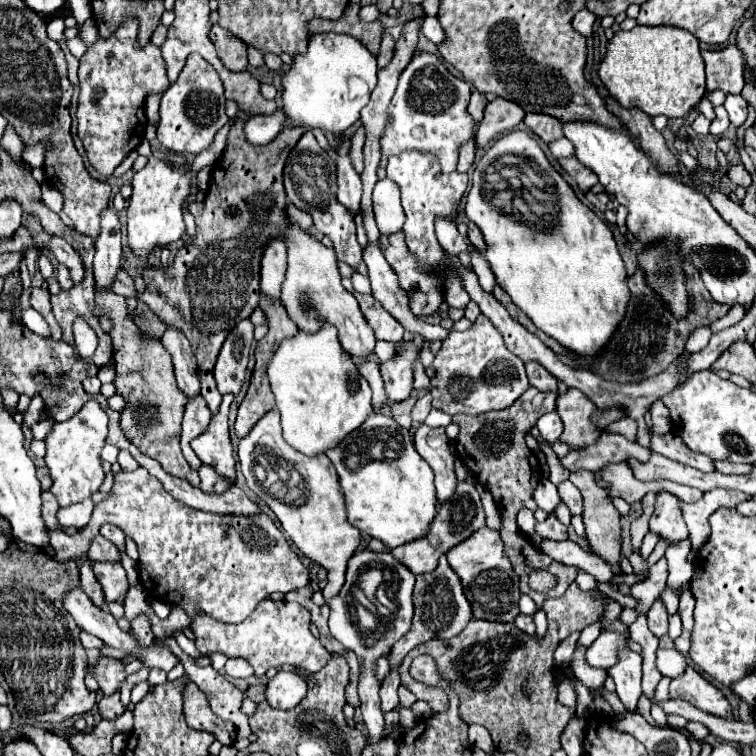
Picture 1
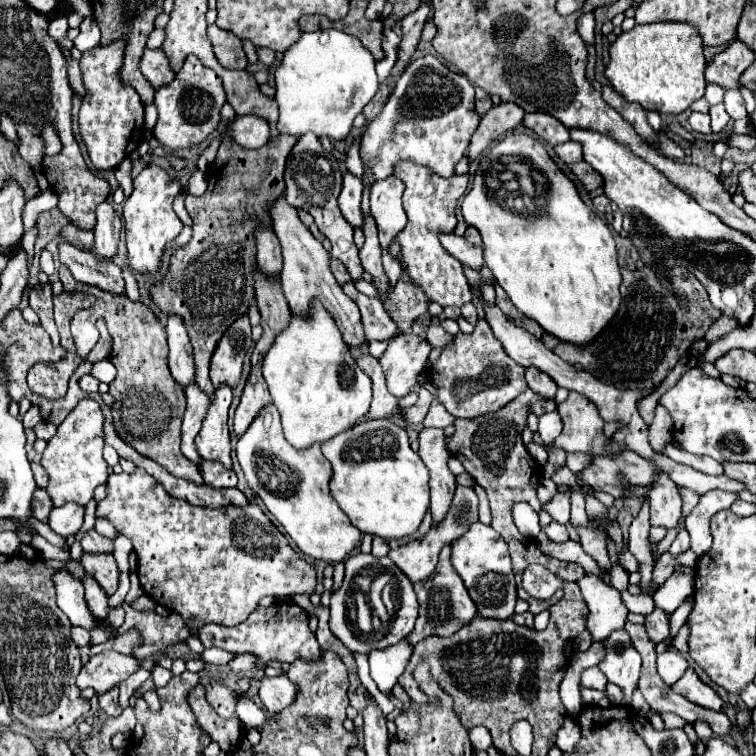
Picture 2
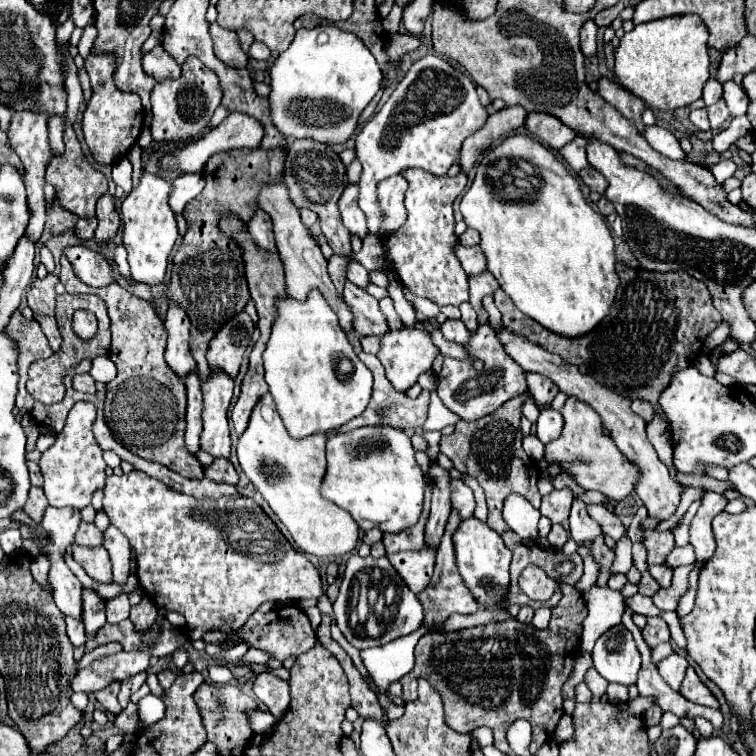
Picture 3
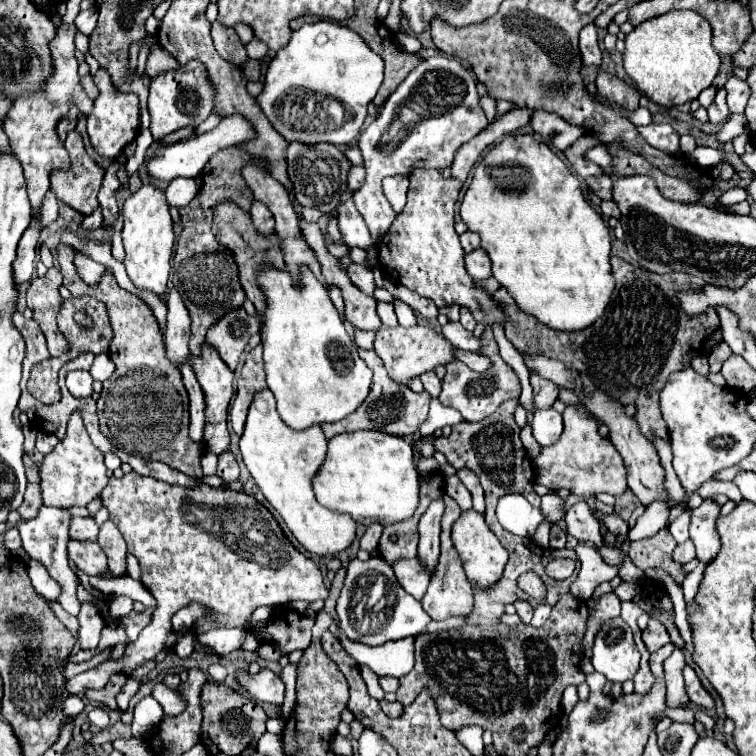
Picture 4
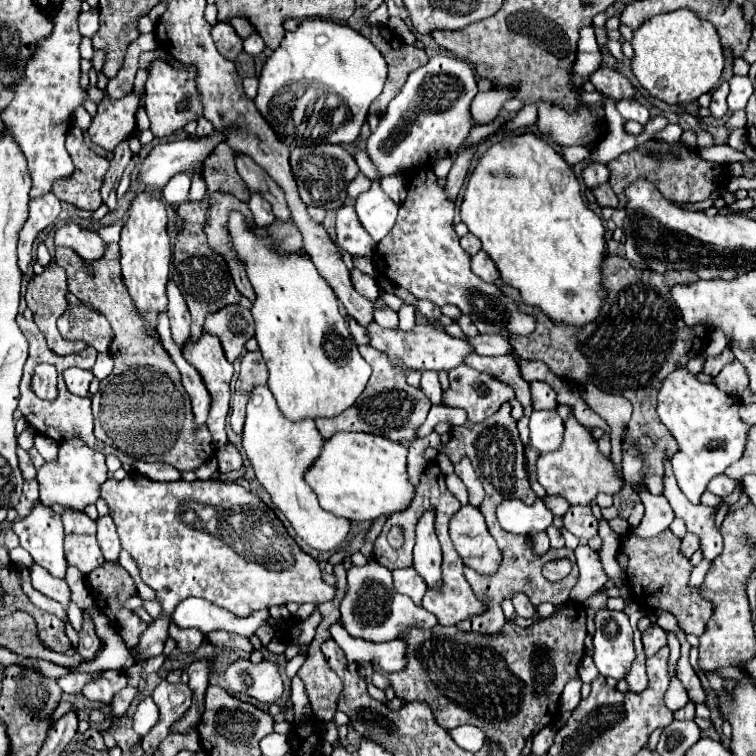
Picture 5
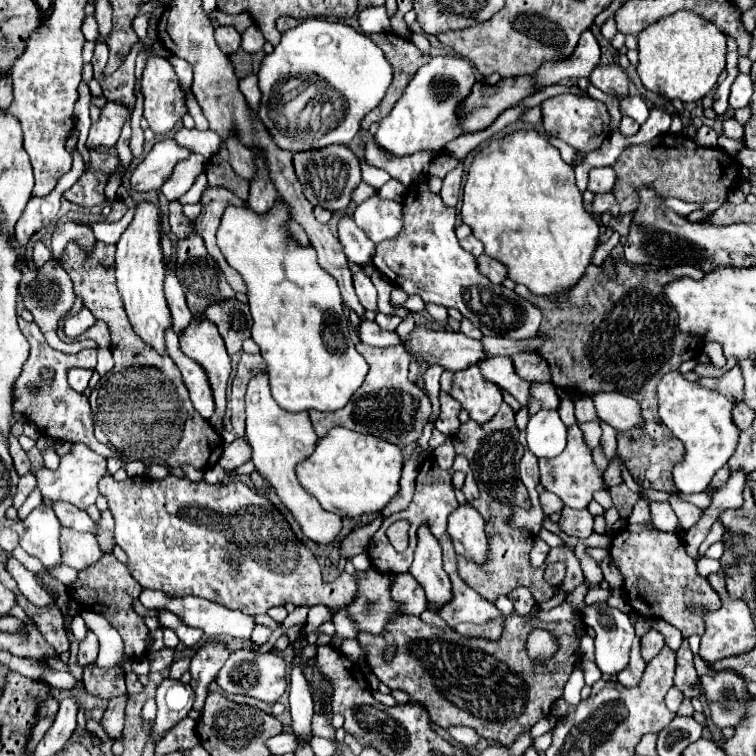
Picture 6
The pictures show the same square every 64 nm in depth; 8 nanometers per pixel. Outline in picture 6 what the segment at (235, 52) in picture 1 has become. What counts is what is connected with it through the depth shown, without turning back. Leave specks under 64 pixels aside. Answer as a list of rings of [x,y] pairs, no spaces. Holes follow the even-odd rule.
[[[218,26],[214,30],[214,38],[216,38],[218,48],[228,56],[234,54],[240,48],[240,42],[242,42],[242,36],[238,34],[238,30],[234,26]]]

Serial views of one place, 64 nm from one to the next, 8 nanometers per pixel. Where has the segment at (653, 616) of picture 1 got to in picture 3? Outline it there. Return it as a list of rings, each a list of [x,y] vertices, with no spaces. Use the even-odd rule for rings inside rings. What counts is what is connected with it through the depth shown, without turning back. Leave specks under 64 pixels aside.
[[[660,616],[648,618],[648,622],[646,622],[642,634],[644,634],[644,640],[648,642],[650,648],[658,646],[660,642],[670,642],[670,630],[668,630],[668,624],[666,624],[664,618],[660,618]]]

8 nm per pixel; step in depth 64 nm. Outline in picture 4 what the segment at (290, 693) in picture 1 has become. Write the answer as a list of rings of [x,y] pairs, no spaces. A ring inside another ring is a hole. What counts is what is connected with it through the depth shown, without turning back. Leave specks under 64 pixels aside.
[[[262,668],[258,674],[240,672],[238,680],[246,688],[246,692],[258,702],[268,702],[274,706],[280,706],[284,702],[284,682],[268,668]]]

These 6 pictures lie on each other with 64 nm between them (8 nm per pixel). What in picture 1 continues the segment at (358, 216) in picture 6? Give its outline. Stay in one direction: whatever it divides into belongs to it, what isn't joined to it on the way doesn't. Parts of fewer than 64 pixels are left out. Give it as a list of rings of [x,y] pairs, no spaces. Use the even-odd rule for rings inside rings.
[[[416,52],[400,74],[398,90],[388,108],[388,124],[382,136],[382,154],[388,158],[402,150],[434,152],[440,158],[442,172],[456,170],[456,152],[472,136],[472,116],[468,114],[470,84],[452,76],[446,66],[428,52]]]

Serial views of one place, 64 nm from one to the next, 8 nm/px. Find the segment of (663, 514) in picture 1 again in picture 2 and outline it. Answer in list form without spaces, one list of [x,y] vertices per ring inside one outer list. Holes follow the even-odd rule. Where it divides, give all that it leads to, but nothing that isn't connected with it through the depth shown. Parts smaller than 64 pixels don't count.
[[[660,476],[654,482],[654,488],[646,494],[646,498],[650,500],[652,526],[664,526],[666,530],[672,530],[678,526],[682,518],[682,500],[672,480],[668,480],[666,476]]]

